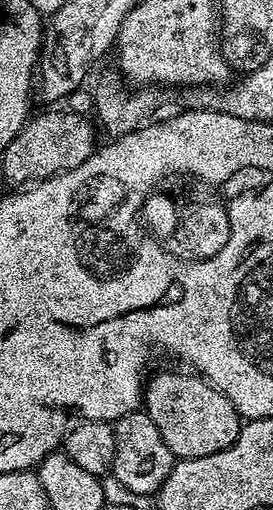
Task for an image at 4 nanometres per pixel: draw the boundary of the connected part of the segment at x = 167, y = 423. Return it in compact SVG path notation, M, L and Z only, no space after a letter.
M160 371L156 376L147 380L142 400L143 410L147 411L150 421L162 433L162 441L166 441L166 449L177 460L197 459L198 457L210 457L210 453L218 453L230 445L240 435L242 420L236 412L236 406L227 399L222 392L216 390L211 383L195 374L183 375L180 371Z

